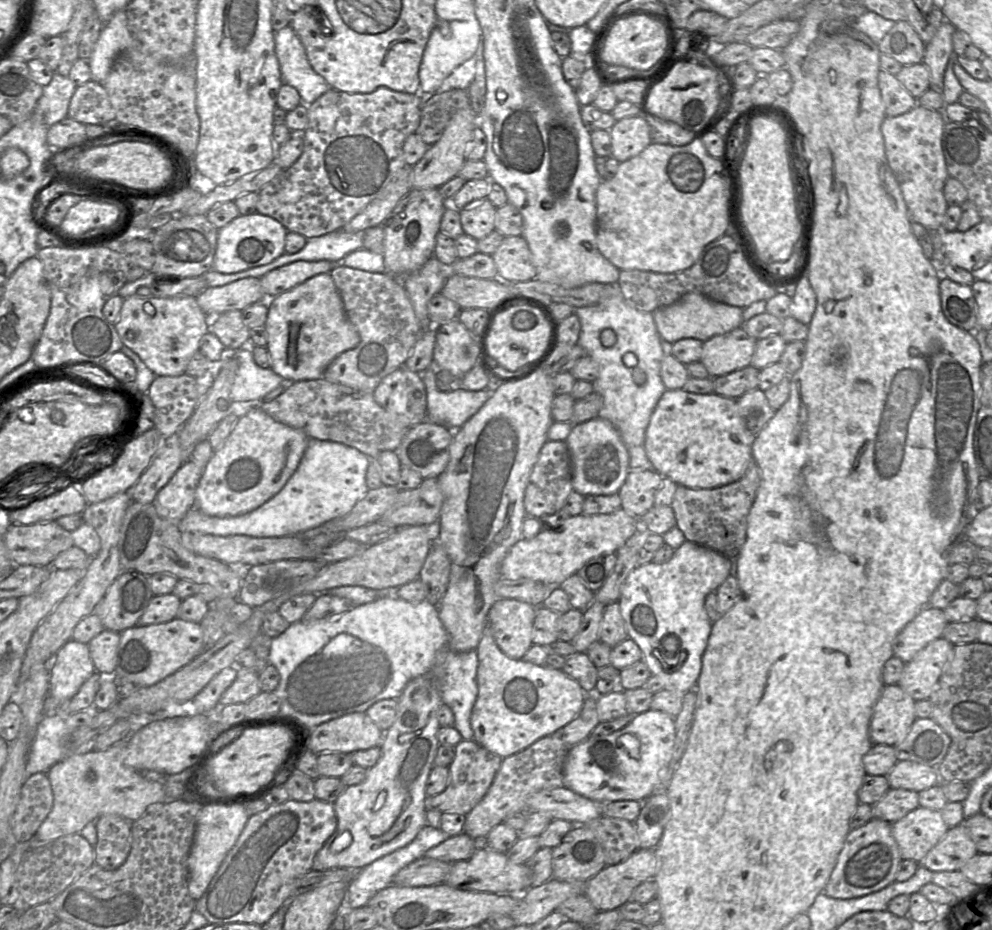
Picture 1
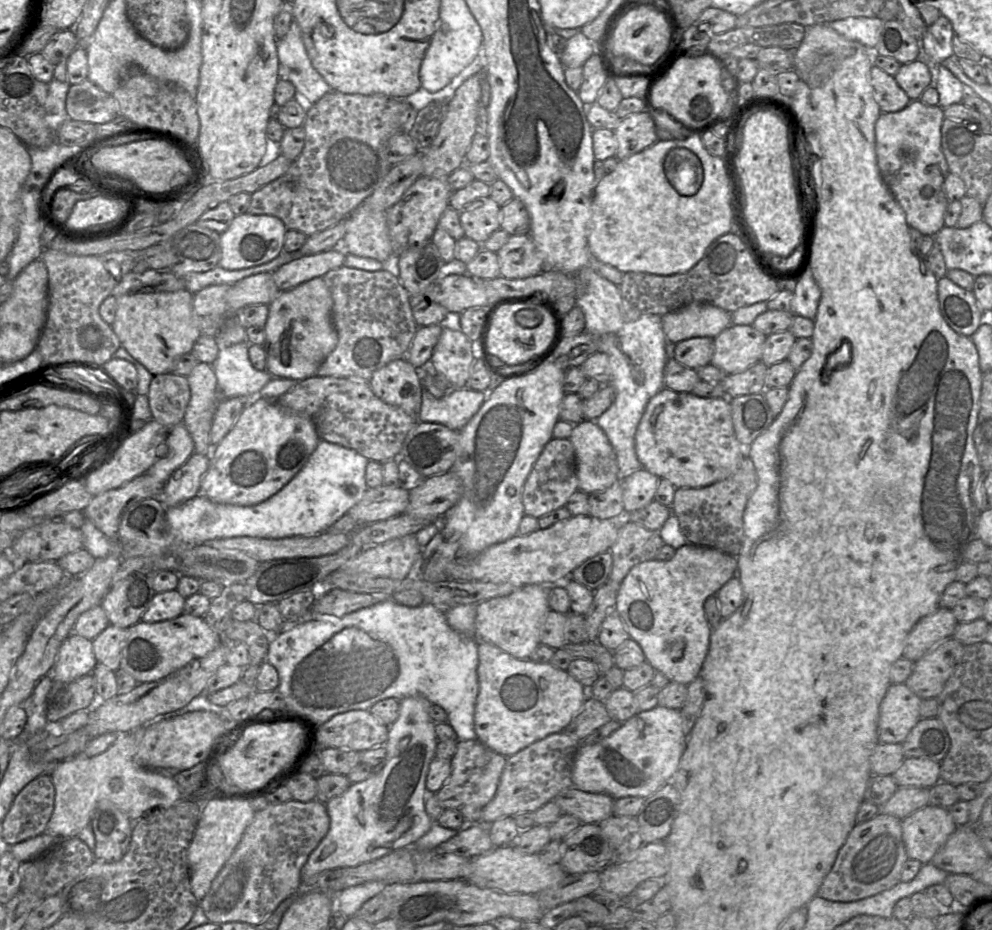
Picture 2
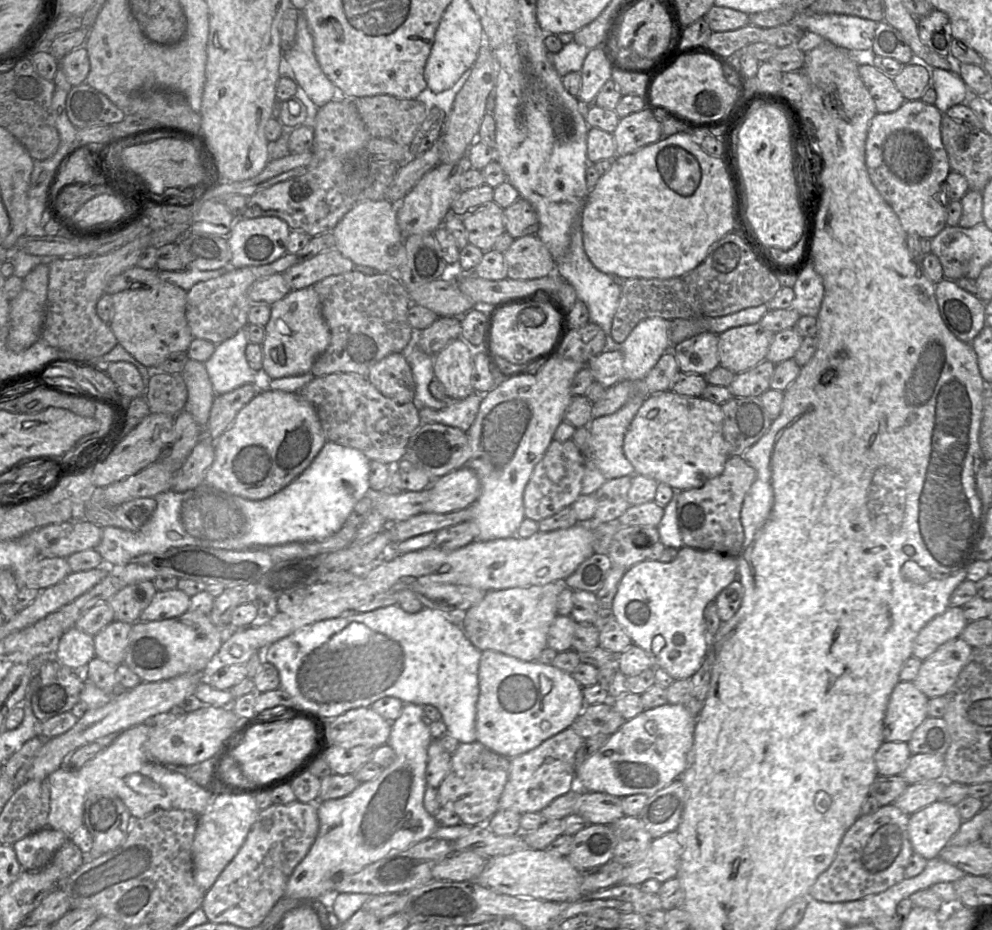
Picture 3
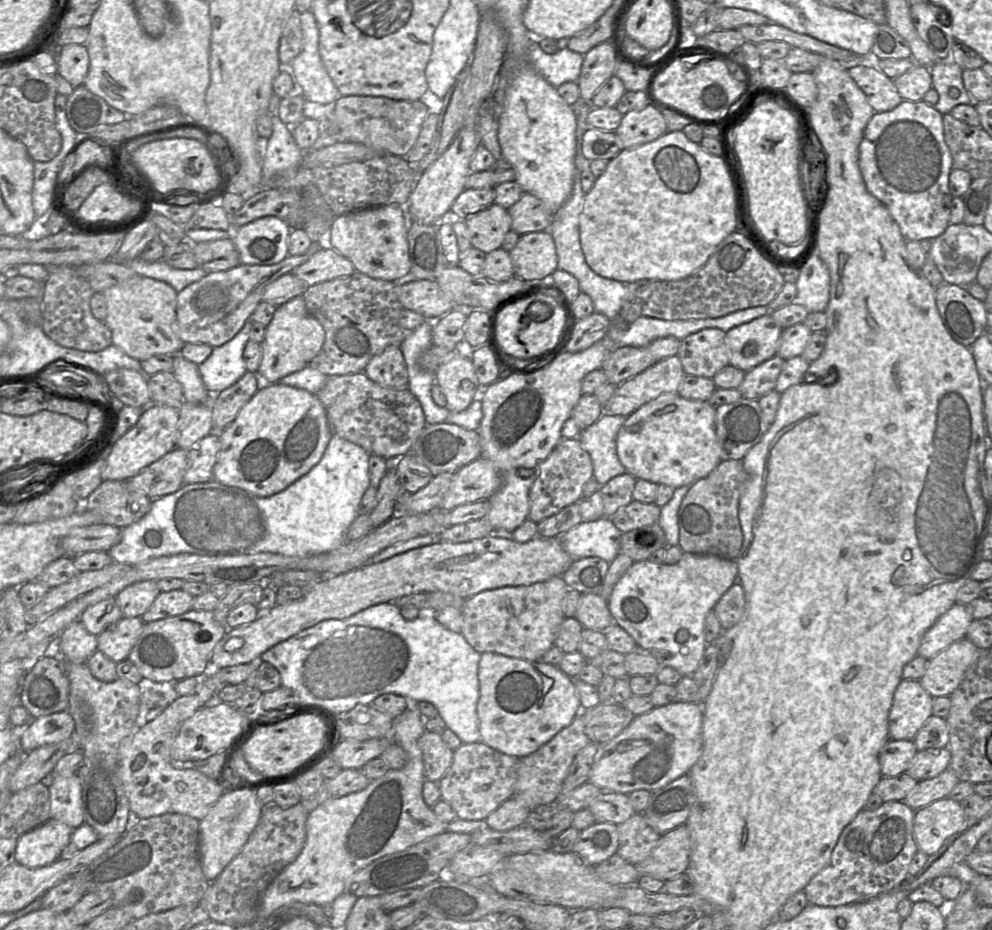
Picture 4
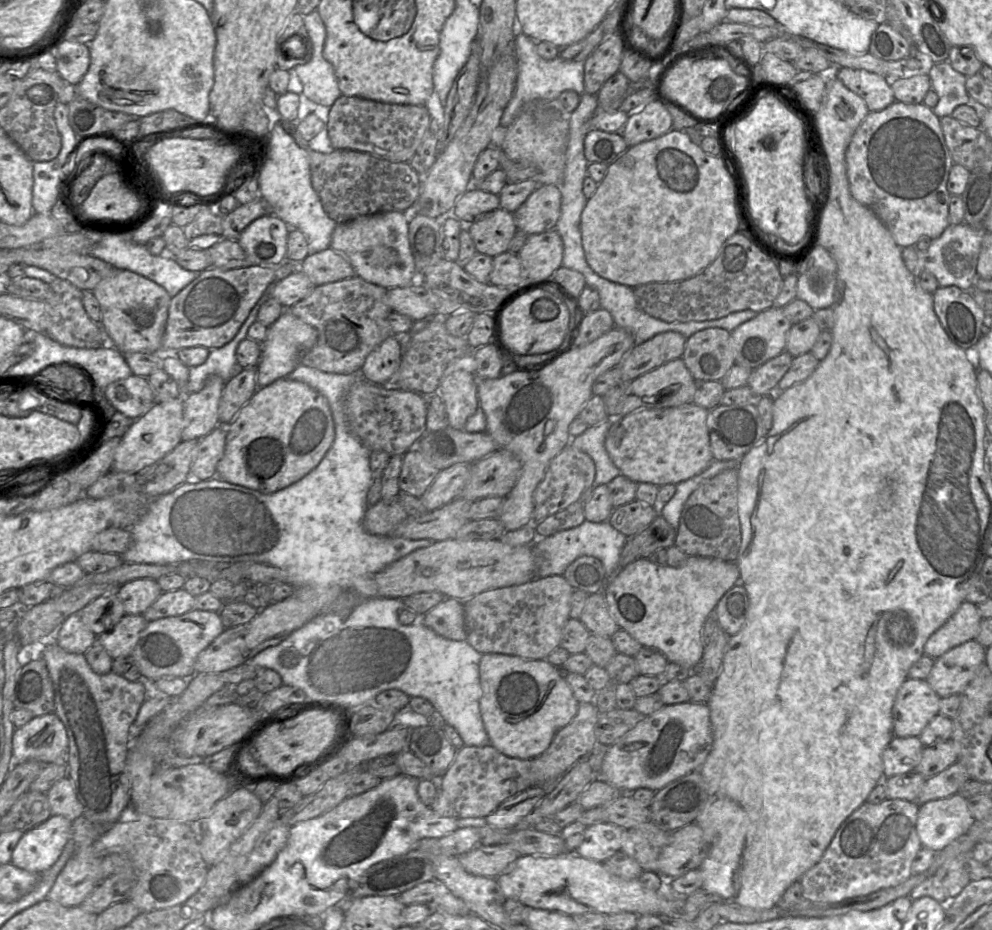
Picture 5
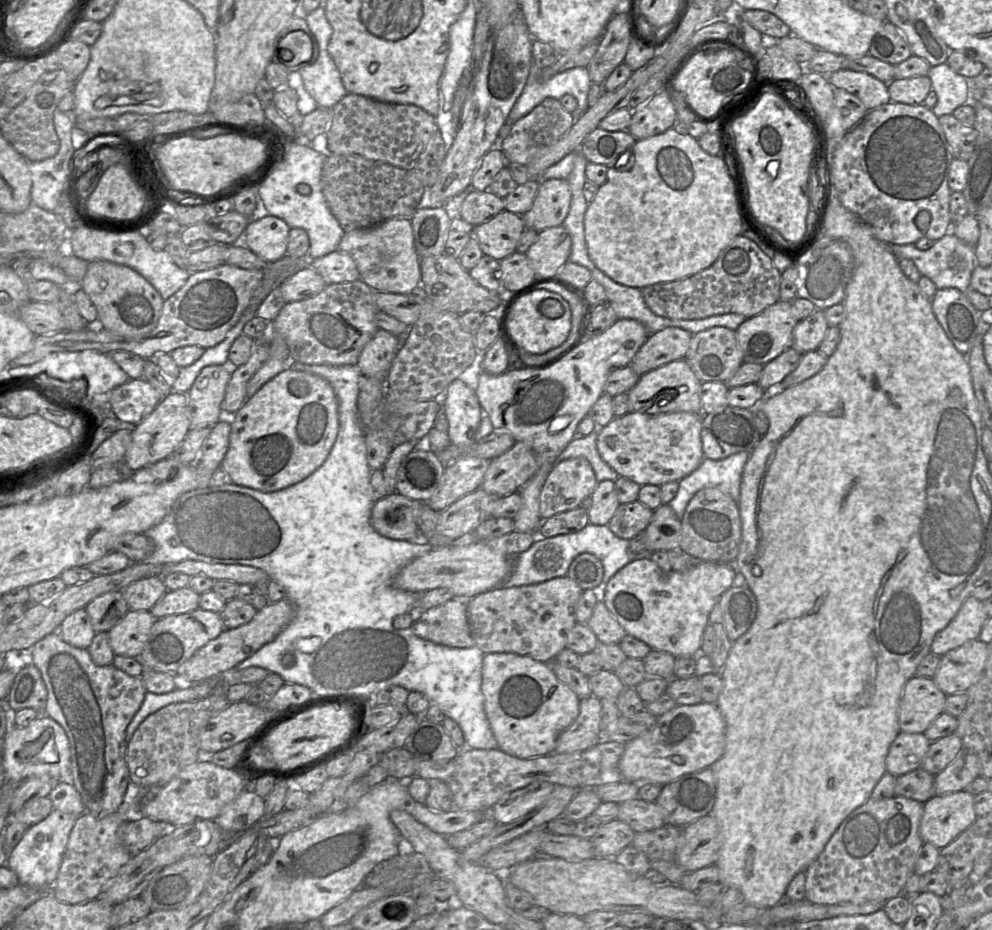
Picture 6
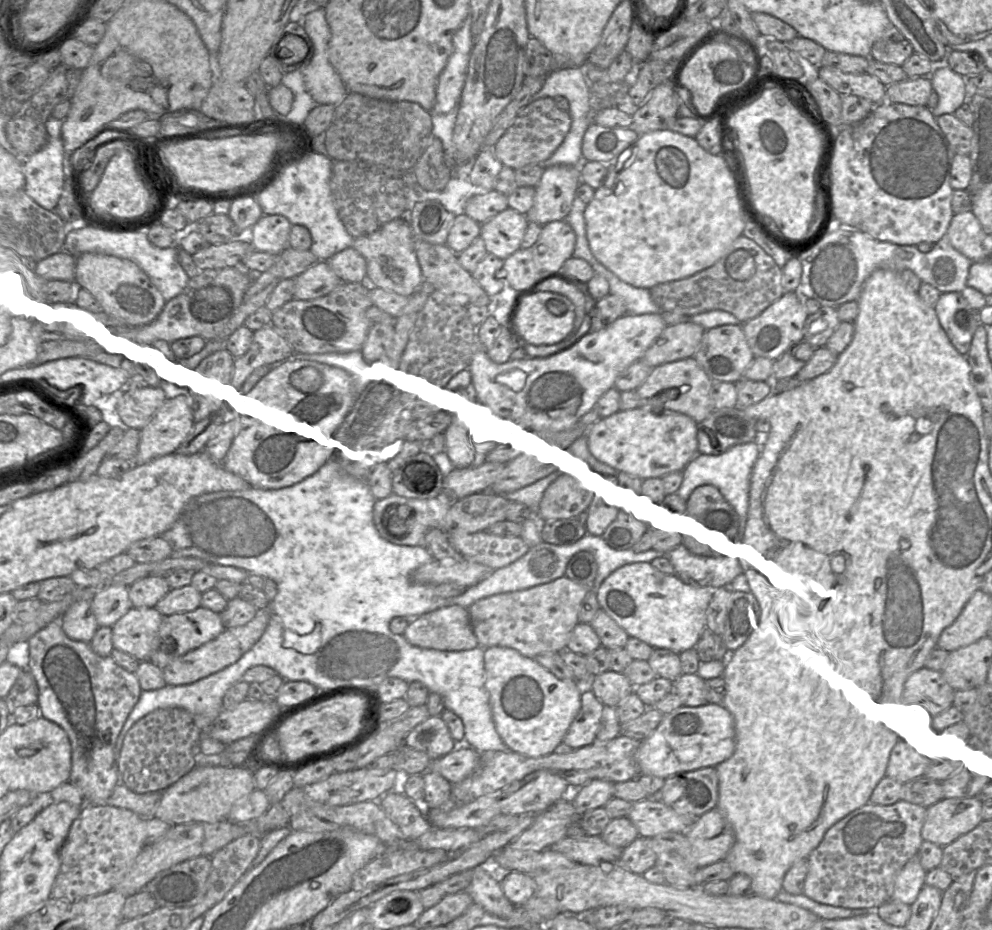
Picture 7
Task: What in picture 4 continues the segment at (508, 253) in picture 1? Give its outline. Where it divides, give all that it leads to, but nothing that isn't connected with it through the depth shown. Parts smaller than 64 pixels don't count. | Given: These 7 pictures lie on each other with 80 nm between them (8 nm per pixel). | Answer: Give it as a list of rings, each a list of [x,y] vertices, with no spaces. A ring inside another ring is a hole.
[[[549,230],[520,235],[509,256],[514,276],[525,281],[548,280],[558,269],[556,246]]]

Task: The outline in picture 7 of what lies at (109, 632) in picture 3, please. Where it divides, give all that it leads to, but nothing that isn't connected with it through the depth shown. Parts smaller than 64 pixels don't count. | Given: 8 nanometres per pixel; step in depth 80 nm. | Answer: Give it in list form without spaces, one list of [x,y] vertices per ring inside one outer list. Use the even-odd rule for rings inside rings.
[[[132,607],[112,626],[113,647],[132,655],[138,661],[149,660],[163,618],[155,607]]]

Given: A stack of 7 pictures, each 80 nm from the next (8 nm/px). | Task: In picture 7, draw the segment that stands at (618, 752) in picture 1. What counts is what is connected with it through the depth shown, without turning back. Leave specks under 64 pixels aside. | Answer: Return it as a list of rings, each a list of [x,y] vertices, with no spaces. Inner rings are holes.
[[[721,704],[681,706],[664,718],[656,730],[640,742],[636,761],[640,775],[667,779],[678,773],[705,767],[716,767],[729,759],[735,751],[735,723],[732,714]]]

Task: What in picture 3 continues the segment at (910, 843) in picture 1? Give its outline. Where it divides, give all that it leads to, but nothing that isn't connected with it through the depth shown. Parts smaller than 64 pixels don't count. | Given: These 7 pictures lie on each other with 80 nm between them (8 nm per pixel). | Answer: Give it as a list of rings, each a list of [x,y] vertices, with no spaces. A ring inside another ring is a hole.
[[[942,801],[914,812],[908,822],[909,840],[914,853],[926,860],[937,858],[962,822],[957,807]]]

